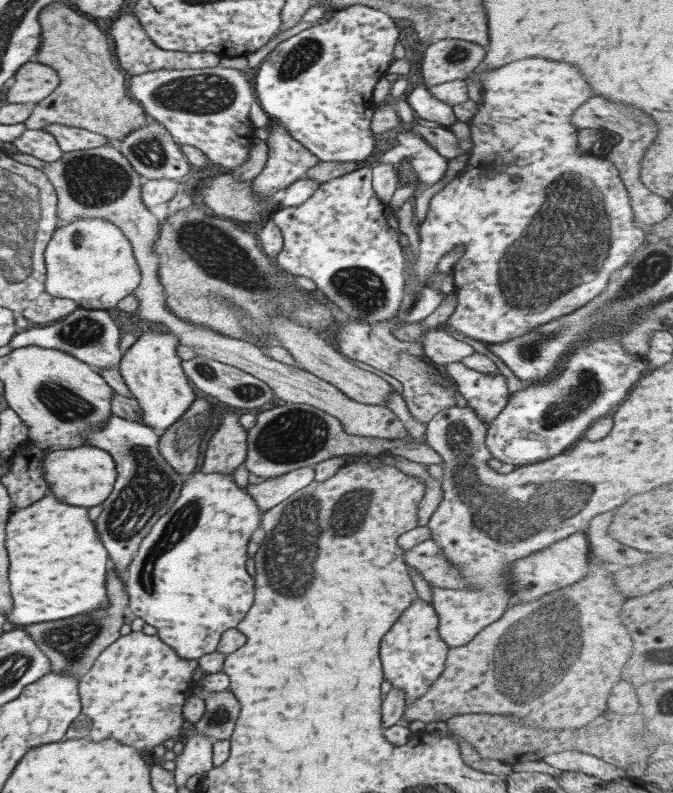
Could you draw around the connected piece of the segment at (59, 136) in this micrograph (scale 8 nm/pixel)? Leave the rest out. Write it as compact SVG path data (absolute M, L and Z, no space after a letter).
M50 124L45 126L44 131L48 133L52 133L54 137L56 137L56 141L58 147L62 150L62 153L66 152L73 152L73 151L82 151L82 150L89 150L89 149L96 149L106 144L113 144L116 145L115 142L110 141L110 139L106 138L102 134L96 134L86 130L84 128L78 128L76 126L64 126L64 124Z

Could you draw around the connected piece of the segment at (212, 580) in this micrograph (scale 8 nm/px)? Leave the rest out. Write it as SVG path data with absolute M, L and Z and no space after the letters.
M200 471L191 474L189 477L186 476L186 481L182 485L179 498L174 502L170 510L154 524L150 532L144 537L144 540L140 542L138 553L129 564L127 580L125 581L126 591L128 596L130 596L130 608L136 616L144 619L146 624L158 629L156 634L162 639L162 642L174 648L180 658L198 660L204 654L216 651L222 634L230 628L237 628L238 624L246 616L246 612L250 610L252 600L254 600L254 582L252 582L252 577L248 576L246 569L246 561L248 560L247 546L250 542L250 537L259 528L260 516L257 503L245 490L236 485L233 475L218 472L204 473Z

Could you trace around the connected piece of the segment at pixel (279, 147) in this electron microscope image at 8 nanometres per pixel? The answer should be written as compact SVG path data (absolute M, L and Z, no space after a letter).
M271 120L268 129L270 130L270 136L265 140L269 148L268 159L260 174L252 181L254 192L262 200L262 204L278 201L277 197L280 196L285 187L290 186L292 182L298 181L300 178L305 178L306 171L320 162L314 154L301 146L297 142L298 140L292 138L292 134L286 130L286 126Z

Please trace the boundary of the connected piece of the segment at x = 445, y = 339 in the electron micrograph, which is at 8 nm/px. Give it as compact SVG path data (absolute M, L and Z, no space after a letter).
M442 329L428 332L424 336L422 352L425 359L443 365L461 362L464 357L476 353L470 344L454 338Z

